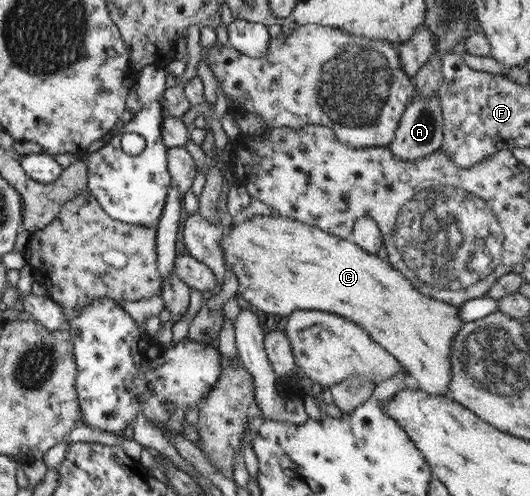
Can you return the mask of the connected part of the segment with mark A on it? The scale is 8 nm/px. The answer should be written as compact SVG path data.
M415 93L403 112L388 149L396 159L415 160L442 145L442 120L437 95L423 98Z

